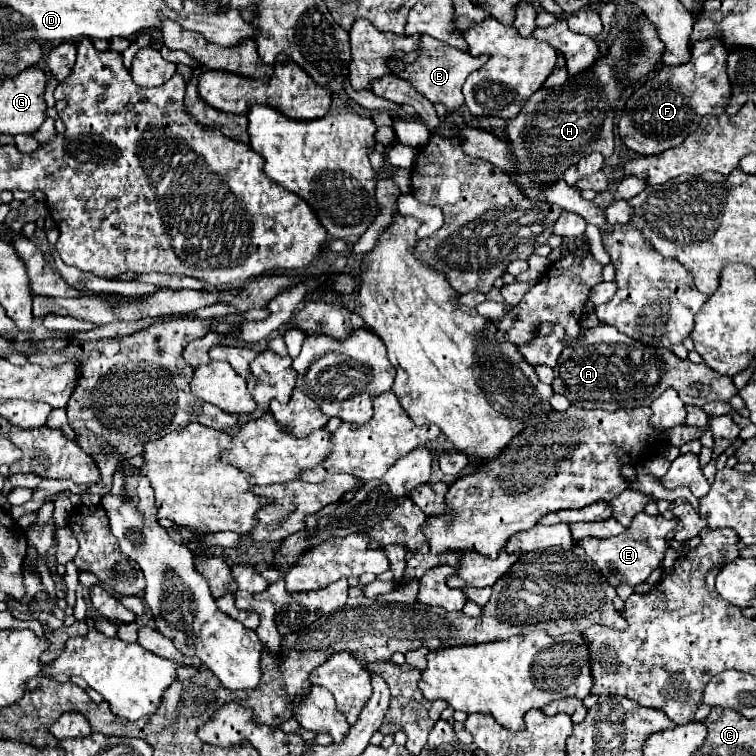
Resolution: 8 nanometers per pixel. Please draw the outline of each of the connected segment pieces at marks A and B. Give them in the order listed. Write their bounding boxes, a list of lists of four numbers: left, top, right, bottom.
[[553,325,737,409],[391,37,485,111]]

